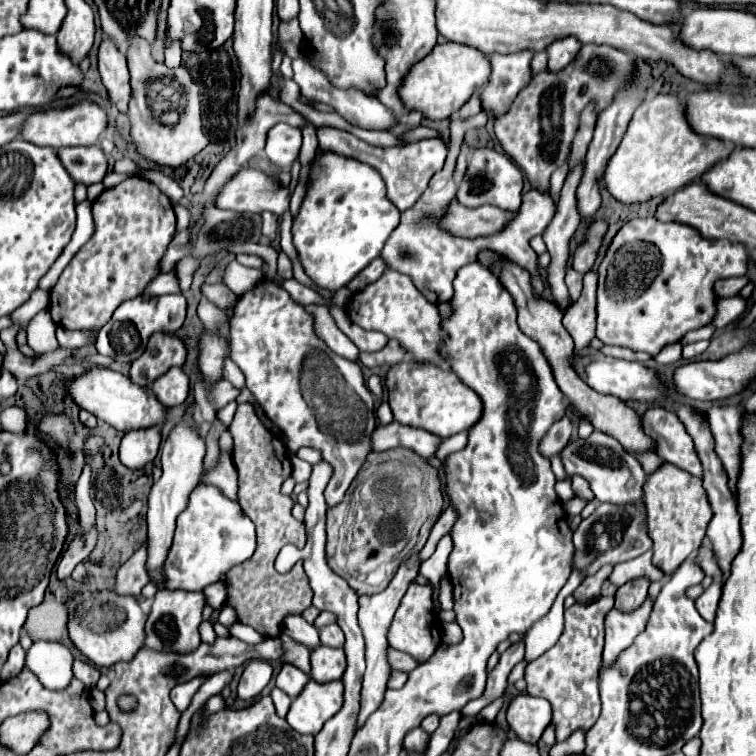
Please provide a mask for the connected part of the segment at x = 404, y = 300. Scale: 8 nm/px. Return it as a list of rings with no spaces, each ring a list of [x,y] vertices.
[[[386,270],[374,284],[352,296],[352,300],[346,306],[346,312],[350,320],[360,328],[378,330],[384,332],[388,338],[396,338],[416,362],[434,362],[438,366],[448,364],[438,354],[438,348],[444,340],[444,332],[438,326],[440,324],[438,308],[416,290],[412,278],[408,278],[406,274]]]

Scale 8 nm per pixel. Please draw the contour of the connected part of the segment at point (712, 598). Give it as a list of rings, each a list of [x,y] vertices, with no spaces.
[[[712,582],[710,588],[706,588],[702,592],[702,596],[696,598],[696,610],[700,612],[700,616],[706,622],[714,622],[714,614],[720,602],[720,594],[722,594],[722,582]]]

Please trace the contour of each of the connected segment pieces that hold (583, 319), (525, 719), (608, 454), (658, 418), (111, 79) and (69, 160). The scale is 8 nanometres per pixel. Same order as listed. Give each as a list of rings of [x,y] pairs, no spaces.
[[[586,272],[584,274],[584,290],[578,302],[570,304],[570,308],[564,314],[564,328],[570,332],[576,350],[574,354],[580,356],[580,350],[588,348],[594,338],[594,322],[596,322],[596,286],[598,286],[598,274]]]
[[[518,694],[512,698],[506,718],[516,736],[524,742],[536,744],[550,724],[550,702],[546,698],[534,698],[530,694]]]
[[[592,432],[590,438],[586,440],[576,440],[570,442],[562,452],[562,462],[564,470],[568,476],[580,474],[588,480],[596,500],[600,502],[610,502],[616,506],[626,506],[626,504],[642,504],[642,484],[646,480],[646,474],[640,466],[640,462],[628,454],[616,438],[604,434],[604,432]]]
[[[658,406],[646,410],[644,416],[640,416],[640,422],[644,434],[654,438],[656,452],[662,460],[686,470],[692,476],[702,476],[702,466],[694,452],[692,438],[676,414]]]
[[[104,36],[98,48],[98,70],[104,86],[108,88],[110,102],[120,110],[128,110],[130,100],[130,76],[126,68],[126,56],[114,46],[114,40]]]
[[[98,146],[60,148],[58,158],[60,158],[60,162],[64,162],[64,168],[68,170],[68,174],[72,174],[72,180],[76,184],[84,184],[84,186],[102,182],[106,170],[108,170],[106,156]]]

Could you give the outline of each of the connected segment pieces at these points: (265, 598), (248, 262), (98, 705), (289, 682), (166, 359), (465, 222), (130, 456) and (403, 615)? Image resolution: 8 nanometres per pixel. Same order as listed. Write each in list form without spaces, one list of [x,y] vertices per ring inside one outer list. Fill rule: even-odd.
[[[250,403],[238,404],[228,432],[234,438],[232,460],[238,470],[238,502],[244,514],[256,524],[258,548],[252,558],[234,566],[226,574],[226,604],[236,608],[242,624],[252,626],[266,638],[276,638],[282,634],[282,624],[288,616],[302,614],[308,606],[312,606],[312,588],[302,562],[296,562],[288,574],[280,574],[274,568],[274,560],[284,544],[296,544],[298,548],[306,544],[304,522],[298,522],[290,512],[294,506],[292,498],[280,494],[282,482],[292,474],[292,462],[288,458],[288,448],[262,424]]]
[[[236,254],[236,262],[240,262],[242,266],[248,266],[248,268],[262,268],[264,266],[264,260],[258,256],[252,256],[252,254]]]
[[[96,687],[90,690],[90,702],[94,712],[105,710],[105,694]]]
[[[284,664],[278,678],[276,678],[276,686],[280,690],[284,690],[290,698],[296,698],[300,694],[300,690],[304,690],[304,686],[308,684],[310,676],[304,674],[302,670],[298,670],[292,664]]]
[[[152,334],[146,352],[130,366],[130,380],[146,386],[166,374],[172,366],[182,366],[184,358],[186,348],[176,334]]]
[[[452,202],[442,226],[458,236],[468,236],[468,238],[488,236],[504,230],[504,224],[512,222],[516,214],[518,210],[506,212],[490,204],[478,206],[478,208],[464,208],[458,202]]]
[[[146,428],[146,430],[132,430],[124,434],[120,444],[120,462],[130,470],[144,468],[150,464],[160,448],[160,430]]]
[[[410,584],[408,592],[402,598],[402,604],[394,616],[394,622],[390,626],[388,632],[388,642],[390,646],[394,646],[394,650],[406,652],[410,656],[414,656],[418,662],[428,660],[434,650],[440,646],[442,636],[440,636],[440,620],[434,614],[434,606],[432,606],[432,586],[418,586],[418,584]]]

